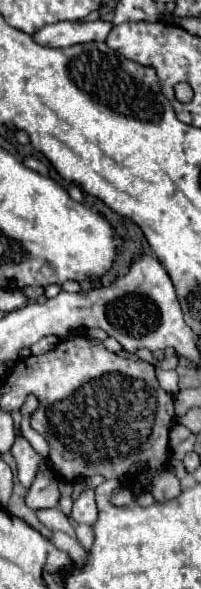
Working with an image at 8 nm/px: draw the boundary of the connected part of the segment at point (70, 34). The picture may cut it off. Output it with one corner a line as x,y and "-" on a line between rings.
101,18
83,24
63,21
43,26
33,34
33,40
41,46
65,48
81,42
95,42
95,40
101,42
107,38
109,32
111,32
111,22
105,22

